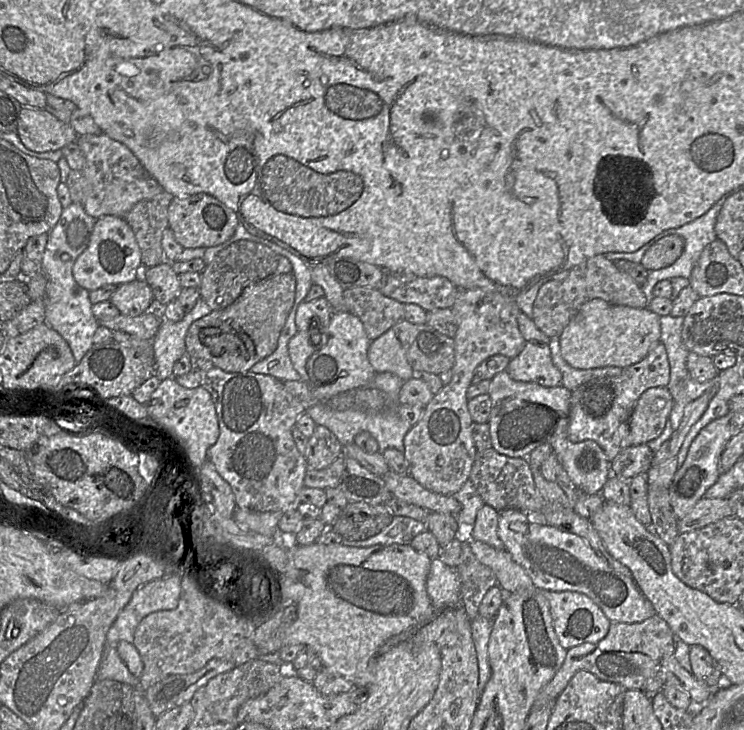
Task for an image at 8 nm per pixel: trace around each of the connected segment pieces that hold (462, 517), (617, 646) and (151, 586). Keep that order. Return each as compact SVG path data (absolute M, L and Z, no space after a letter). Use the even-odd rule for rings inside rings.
M469 480L453 497L460 504L460 513L457 515L459 529L455 540L458 540L461 544L465 540L473 540L471 533L476 516L485 504Z
M656 615L642 622L611 623L607 635L599 642L567 650L563 665L539 693L532 708L551 708L552 711L557 697L580 671L592 673L599 680L619 685L625 691L639 690L646 695L654 695L664 686L680 686L689 694L692 703L705 704L719 688L701 683L680 666L674 657L676 641L667 623Z
M182 570L139 587L108 631L108 649L116 649L121 641L132 643L136 628L149 614L175 609L181 594L181 580Z

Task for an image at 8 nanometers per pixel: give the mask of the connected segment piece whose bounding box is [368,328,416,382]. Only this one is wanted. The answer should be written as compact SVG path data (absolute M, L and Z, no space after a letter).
M392 328L377 339L371 340L368 359L376 373L390 372L404 382L416 375Z

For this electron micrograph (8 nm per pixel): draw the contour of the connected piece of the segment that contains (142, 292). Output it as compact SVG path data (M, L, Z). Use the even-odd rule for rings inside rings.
M137 278L118 286L110 302L120 314L137 316L151 309L158 309L151 287L144 279Z

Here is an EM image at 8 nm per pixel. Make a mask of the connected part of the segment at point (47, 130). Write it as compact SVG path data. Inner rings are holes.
M22 107L16 133L26 148L38 153L61 150L78 136L69 123L59 121L45 108L29 107Z

